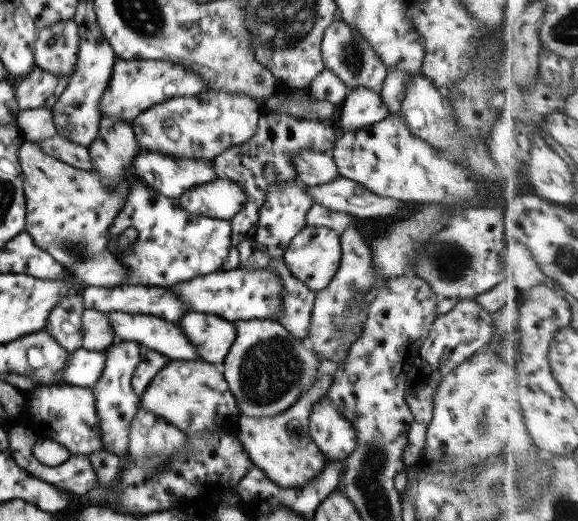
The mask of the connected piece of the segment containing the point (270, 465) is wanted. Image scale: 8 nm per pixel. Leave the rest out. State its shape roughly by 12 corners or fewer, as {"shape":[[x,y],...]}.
{"shape":[[337,366],[272,417],[241,416],[236,437],[281,488],[310,483],[326,465],[310,436],[313,405]]}

